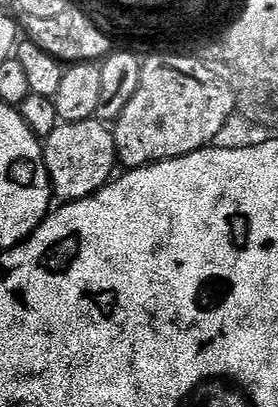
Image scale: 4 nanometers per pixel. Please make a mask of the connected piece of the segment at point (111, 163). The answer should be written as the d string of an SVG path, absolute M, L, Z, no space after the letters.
M65 121L54 127L54 131L43 138L42 144L52 192L61 202L81 201L94 196L101 187L113 180L117 172L114 135L103 121Z

